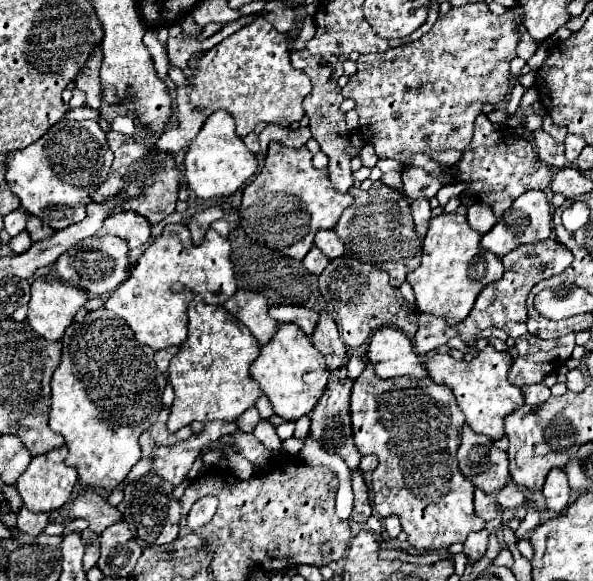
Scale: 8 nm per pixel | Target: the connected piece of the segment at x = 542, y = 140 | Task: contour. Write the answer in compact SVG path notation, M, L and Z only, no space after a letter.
M536 130L532 136L534 136L536 152L538 152L538 156L540 156L540 160L544 164L548 164L554 170L562 170L564 166L568 166L568 160L564 156L564 146L562 144L554 142L554 138L550 138L544 130Z

